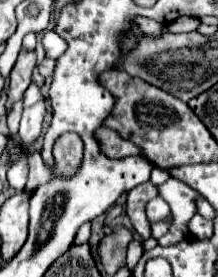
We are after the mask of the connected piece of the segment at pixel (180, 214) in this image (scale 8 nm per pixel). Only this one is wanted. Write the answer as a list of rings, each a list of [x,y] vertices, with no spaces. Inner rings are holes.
[[[168,178],[162,186],[158,186],[160,196],[168,202],[172,208],[172,226],[166,236],[162,236],[158,242],[162,246],[166,244],[176,244],[188,236],[188,222],[196,214],[196,200],[200,198],[200,192],[190,188],[188,184]]]

